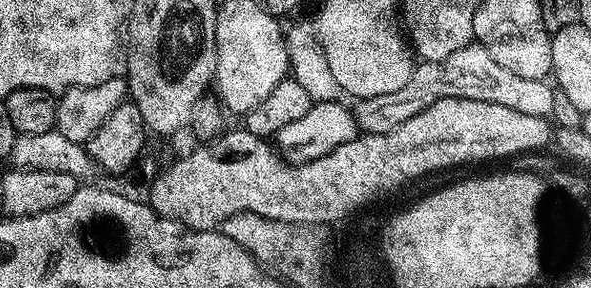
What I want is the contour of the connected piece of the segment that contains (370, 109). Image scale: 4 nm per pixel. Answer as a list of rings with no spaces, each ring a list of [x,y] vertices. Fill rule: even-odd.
[[[470,45],[451,53],[451,57],[447,57],[442,63],[418,62],[413,68],[411,81],[407,81],[403,89],[387,93],[383,97],[356,100],[355,114],[360,130],[371,135],[387,133],[403,125],[407,117],[415,117],[415,113],[427,109],[427,105],[435,105],[435,101],[447,97],[482,99],[495,105],[507,105],[507,109],[515,109],[515,113],[549,117],[553,113],[554,93],[554,88],[548,87],[549,85],[544,79],[515,77],[515,73],[511,73],[511,69],[503,69],[503,65],[499,65],[499,61],[495,61],[495,57],[487,53],[487,49],[480,45]]]

